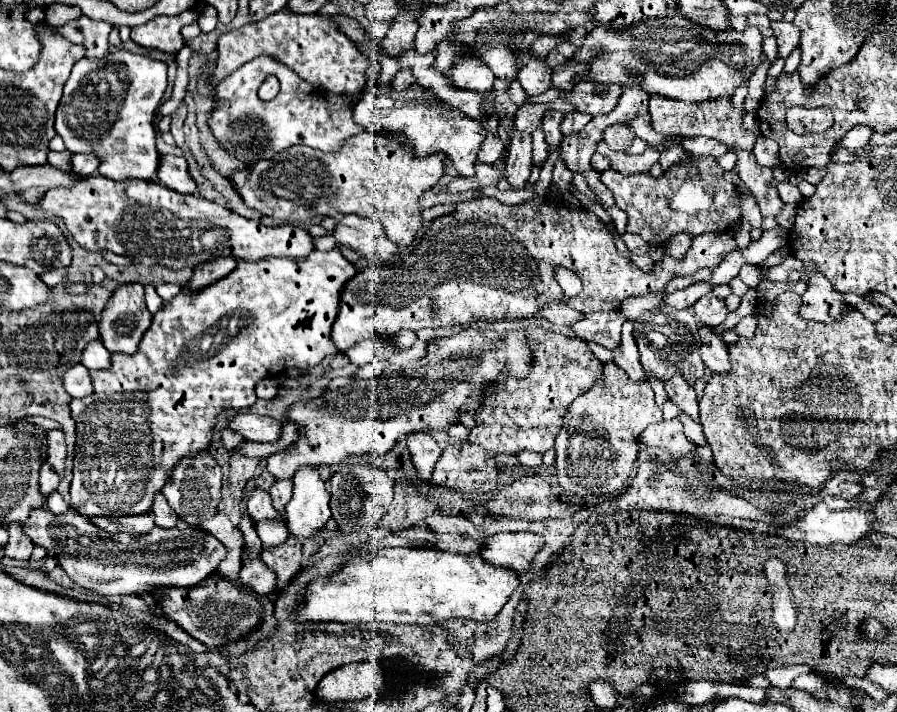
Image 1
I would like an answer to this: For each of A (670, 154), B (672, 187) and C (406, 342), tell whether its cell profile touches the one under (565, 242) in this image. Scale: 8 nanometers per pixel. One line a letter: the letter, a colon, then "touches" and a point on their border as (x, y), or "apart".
A: apart
B: touches (713, 232)
C: touches (403, 328)

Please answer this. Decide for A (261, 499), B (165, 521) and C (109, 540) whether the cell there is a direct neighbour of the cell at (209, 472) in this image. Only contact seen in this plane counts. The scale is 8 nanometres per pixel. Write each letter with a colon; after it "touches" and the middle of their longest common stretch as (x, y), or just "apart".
A: apart
B: touches (170, 505)
C: touches (190, 524)

